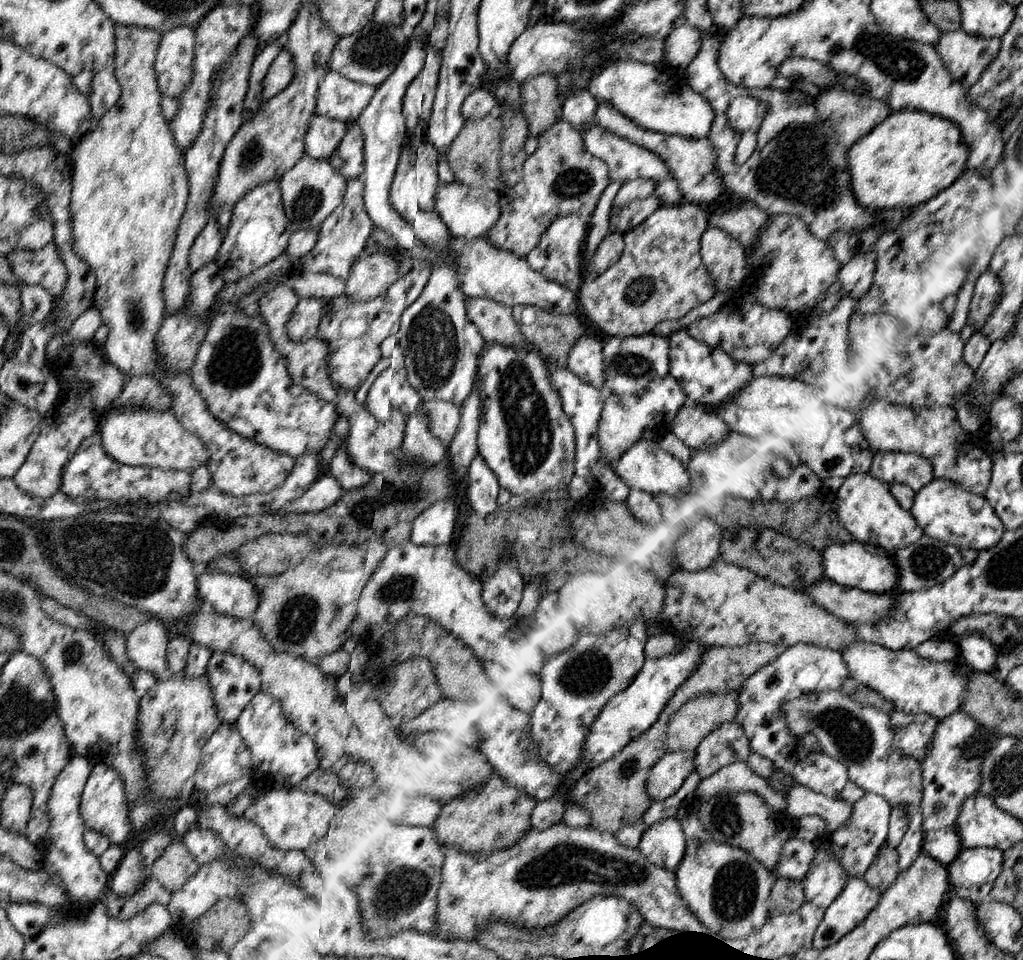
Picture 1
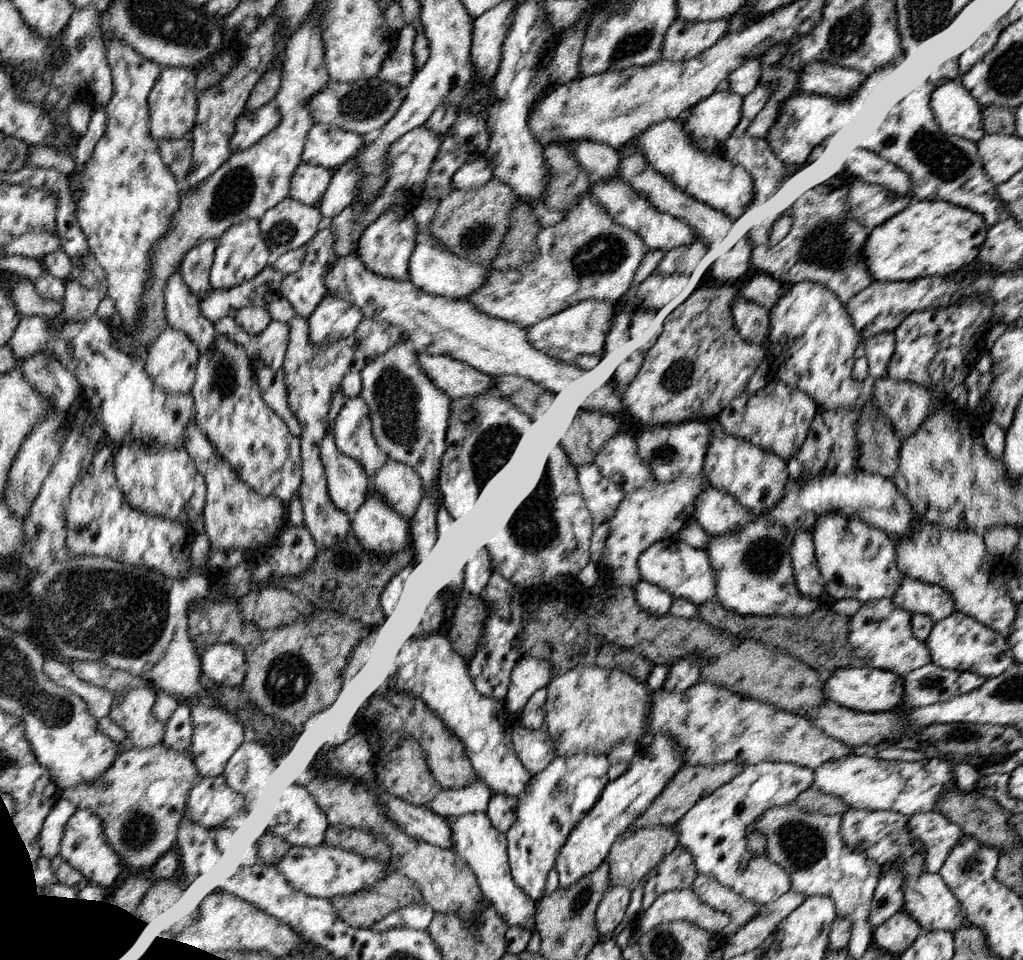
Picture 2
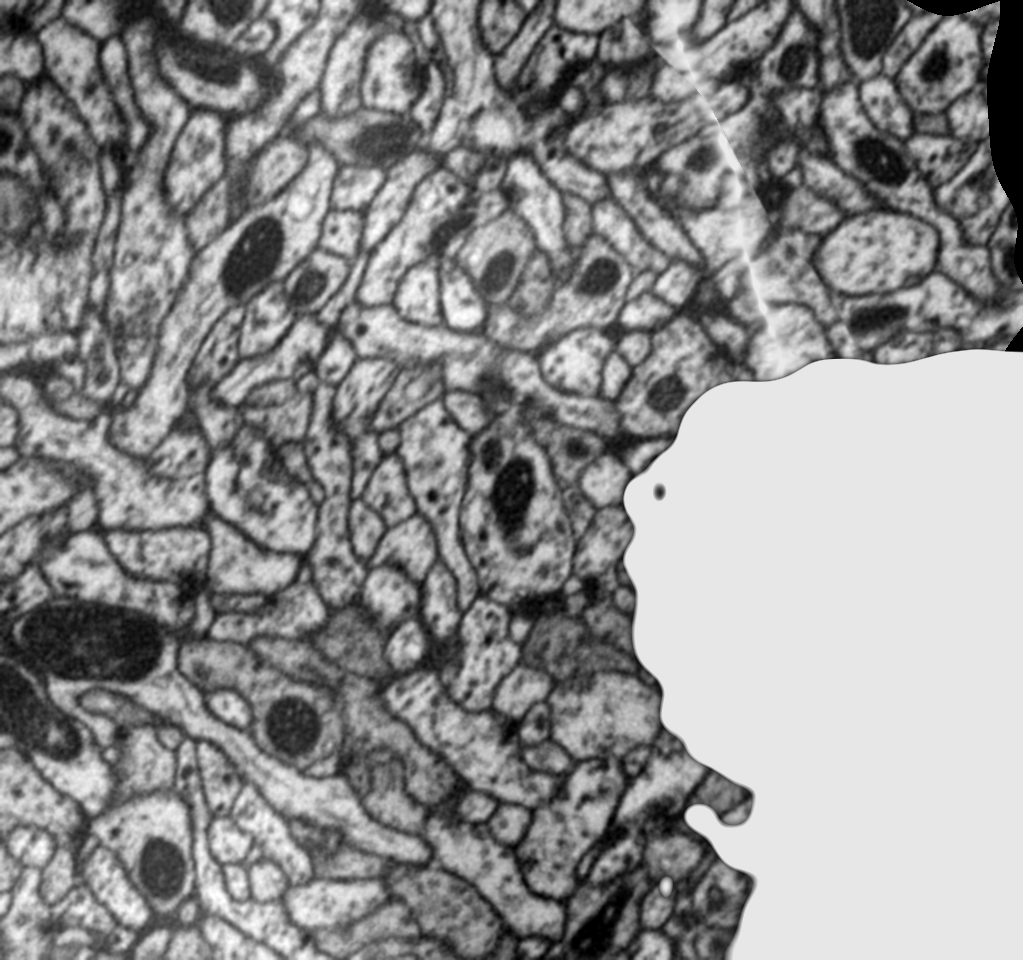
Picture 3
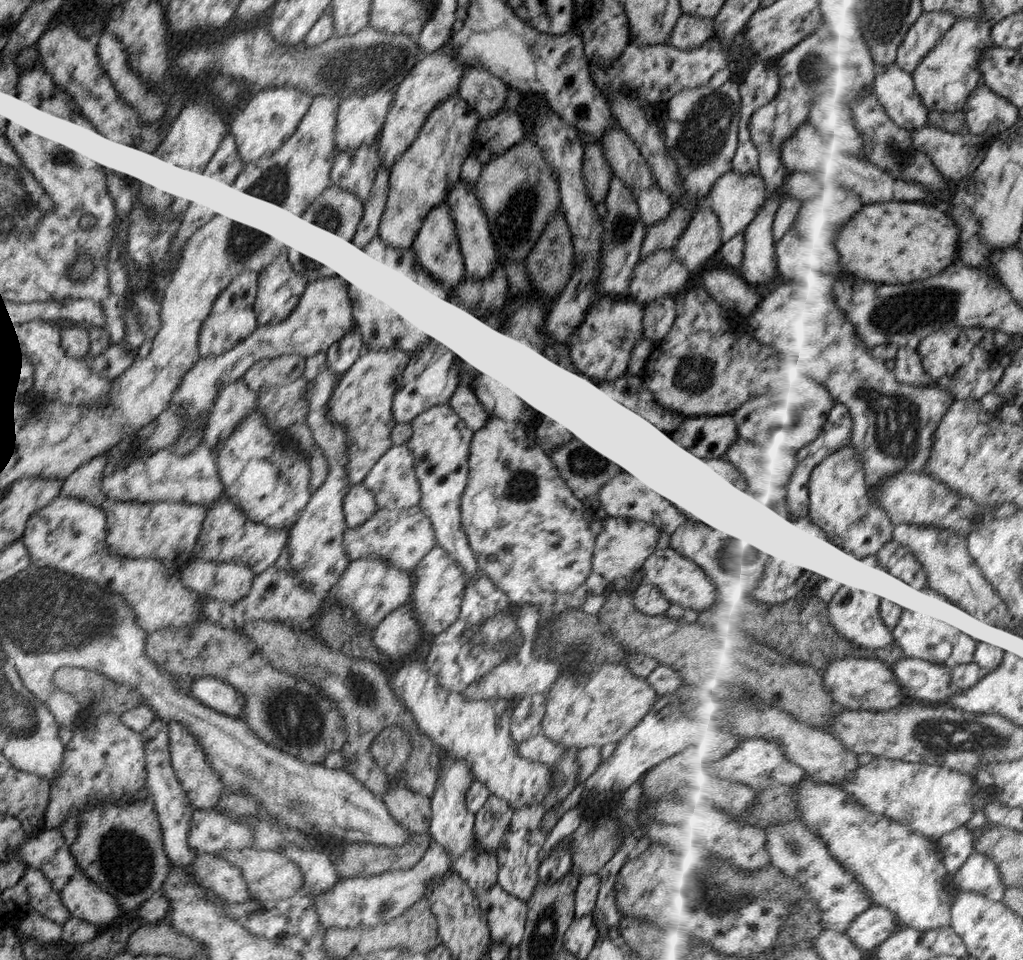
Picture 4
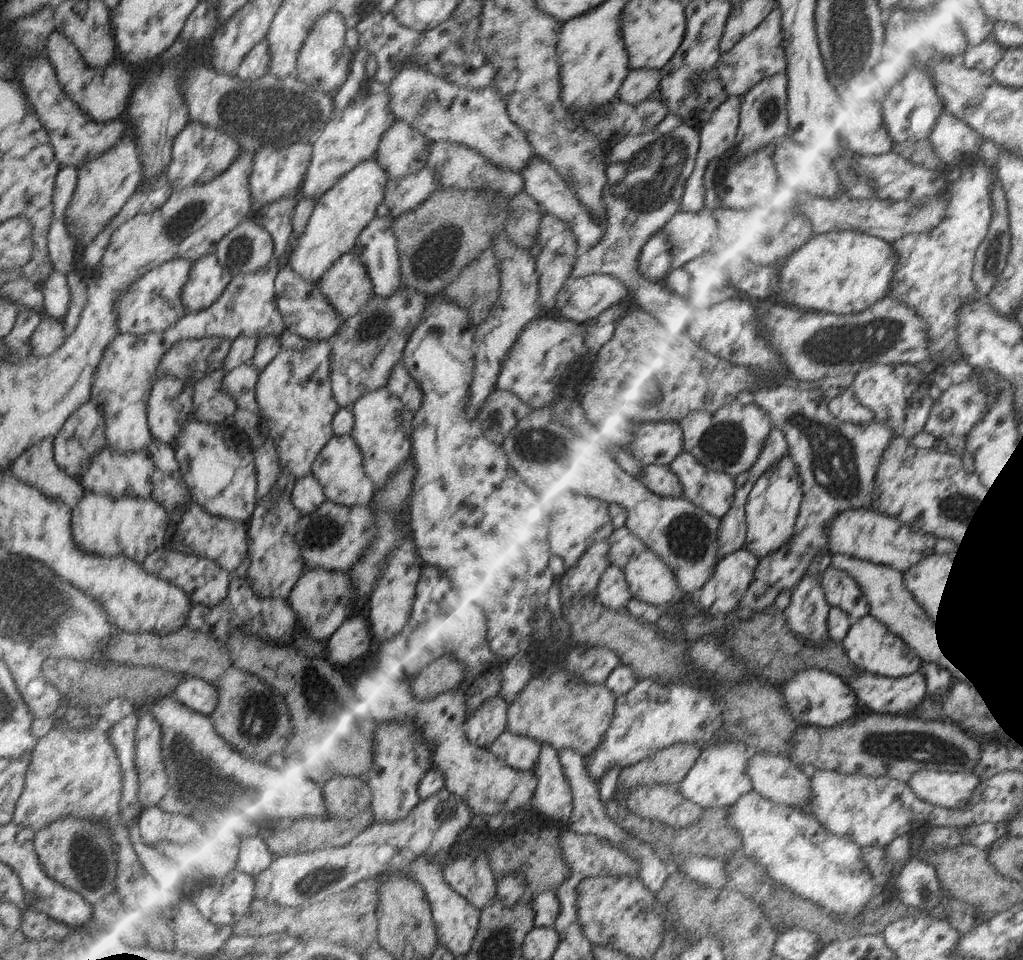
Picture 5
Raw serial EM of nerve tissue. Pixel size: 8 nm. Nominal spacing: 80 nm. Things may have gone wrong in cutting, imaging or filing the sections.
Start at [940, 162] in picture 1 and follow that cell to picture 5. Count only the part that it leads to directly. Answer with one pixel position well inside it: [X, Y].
[844, 272]

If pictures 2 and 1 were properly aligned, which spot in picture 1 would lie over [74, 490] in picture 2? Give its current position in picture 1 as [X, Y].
[59, 464]

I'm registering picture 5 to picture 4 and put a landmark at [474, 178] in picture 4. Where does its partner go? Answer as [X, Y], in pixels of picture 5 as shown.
[389, 222]

